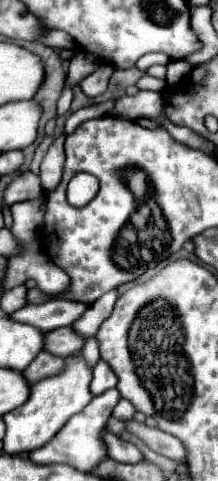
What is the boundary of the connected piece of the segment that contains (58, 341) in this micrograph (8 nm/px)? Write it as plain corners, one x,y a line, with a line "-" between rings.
64,326
64,328
56,328
46,334
46,348
44,350
66,358
66,356
80,352
84,342
86,340
78,332
74,332
72,326

